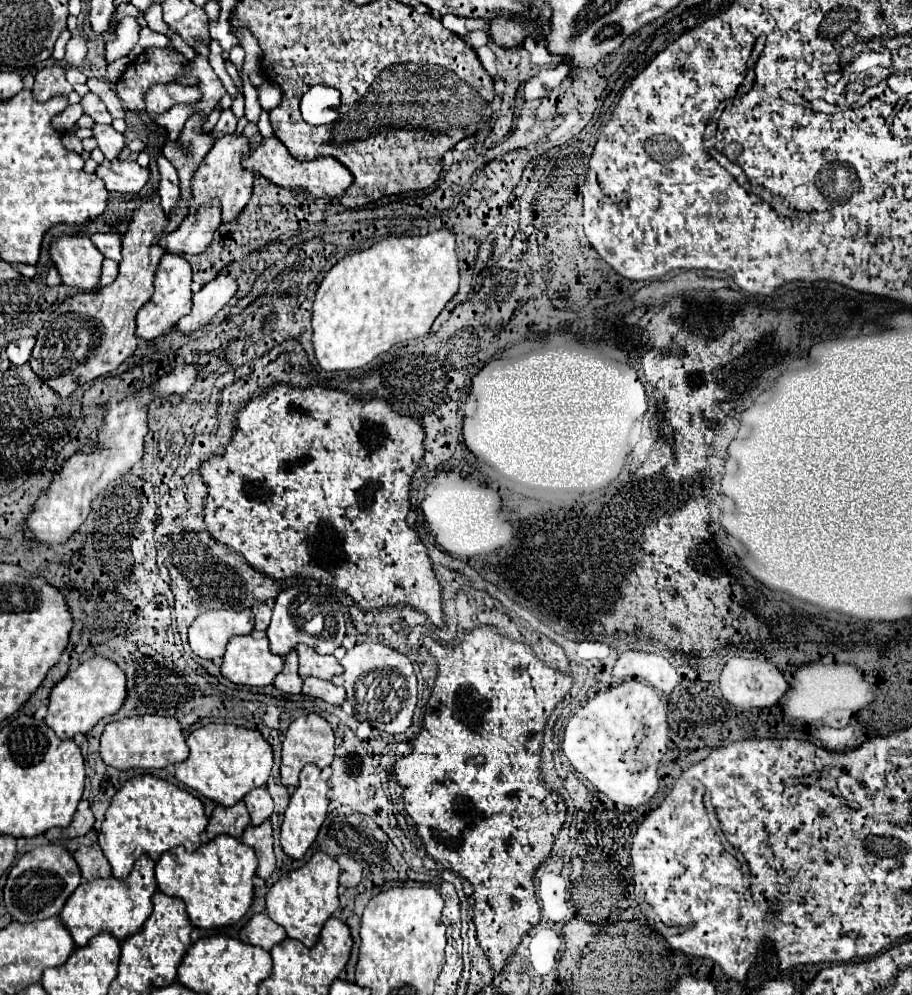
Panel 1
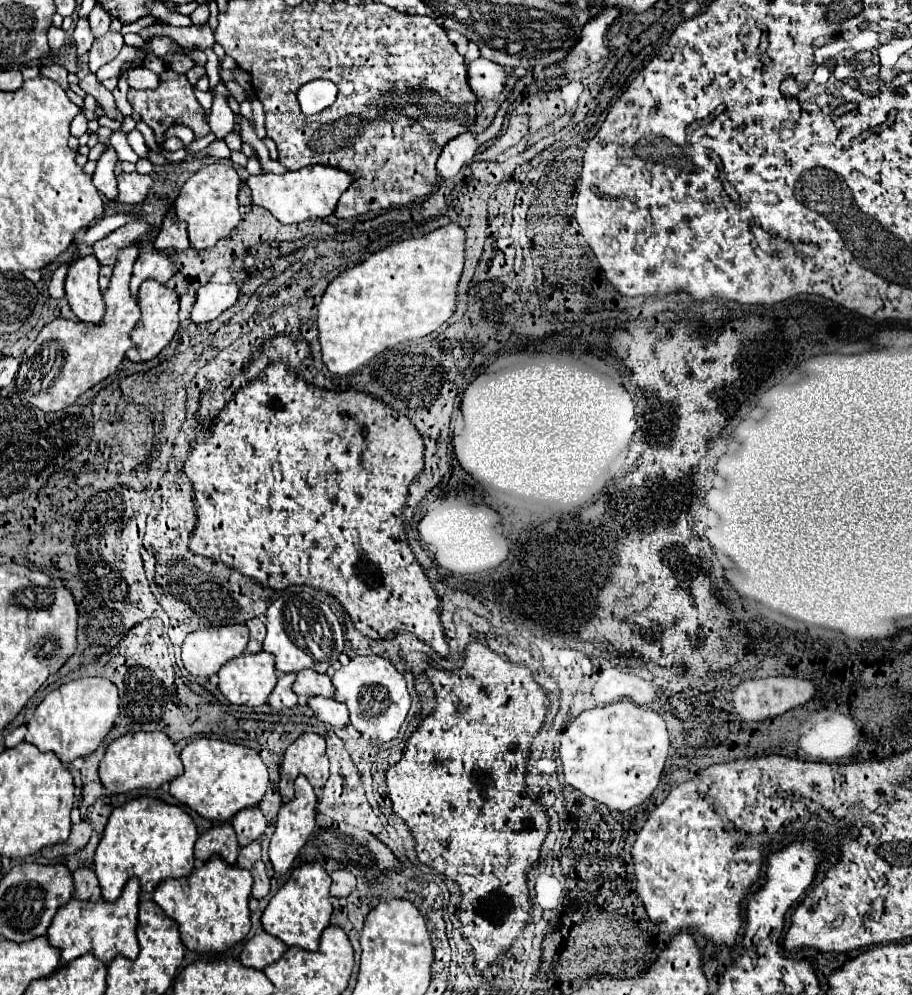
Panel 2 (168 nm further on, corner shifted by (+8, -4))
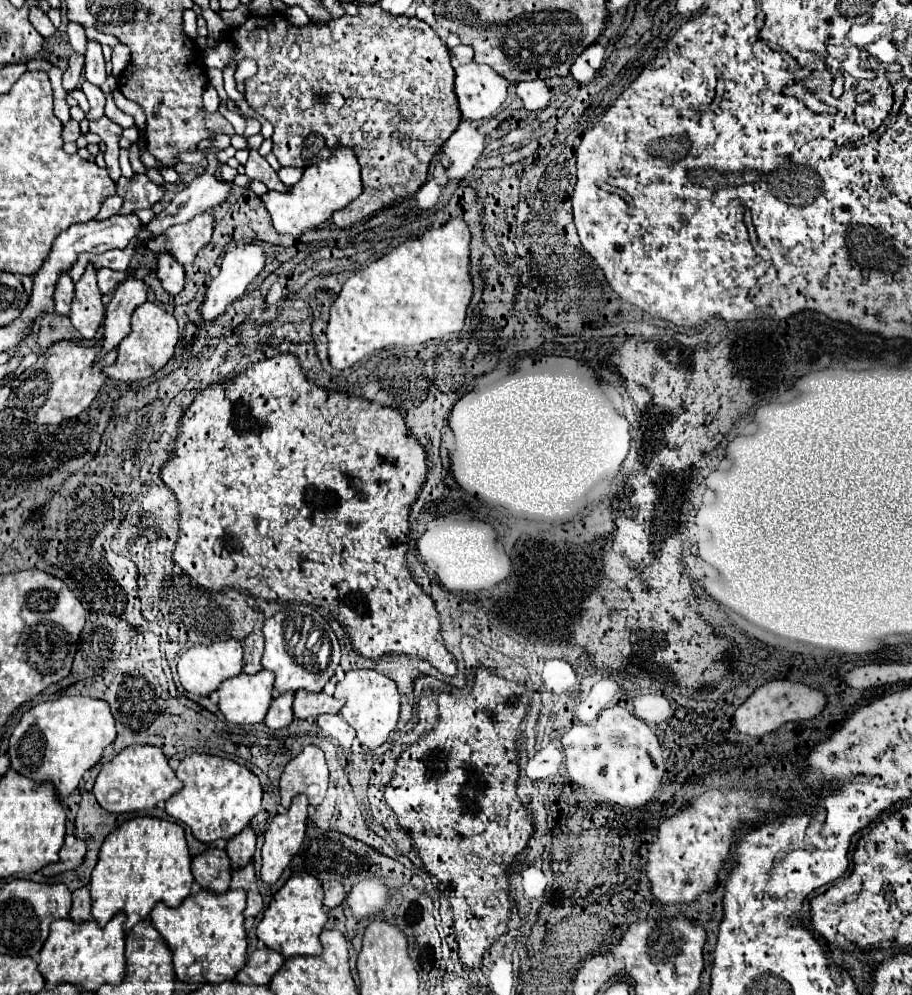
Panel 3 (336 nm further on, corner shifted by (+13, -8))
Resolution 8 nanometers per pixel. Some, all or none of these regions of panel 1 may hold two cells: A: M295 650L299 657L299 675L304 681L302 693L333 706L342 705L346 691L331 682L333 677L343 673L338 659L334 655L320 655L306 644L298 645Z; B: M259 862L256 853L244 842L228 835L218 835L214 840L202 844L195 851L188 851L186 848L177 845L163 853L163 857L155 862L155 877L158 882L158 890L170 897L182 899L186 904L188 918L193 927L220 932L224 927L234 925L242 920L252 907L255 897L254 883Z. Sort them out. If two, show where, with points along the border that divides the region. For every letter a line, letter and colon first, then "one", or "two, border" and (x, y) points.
A: two, border (303, 678), (315, 676), (330, 681)
B: one

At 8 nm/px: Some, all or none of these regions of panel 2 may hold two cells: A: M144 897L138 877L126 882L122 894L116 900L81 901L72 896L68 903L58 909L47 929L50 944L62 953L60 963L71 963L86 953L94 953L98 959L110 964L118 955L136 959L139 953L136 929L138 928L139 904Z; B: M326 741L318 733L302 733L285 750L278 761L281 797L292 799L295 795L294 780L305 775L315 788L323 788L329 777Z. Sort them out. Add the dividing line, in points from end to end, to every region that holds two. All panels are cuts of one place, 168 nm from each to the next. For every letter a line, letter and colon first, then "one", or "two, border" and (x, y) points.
A: one
B: one

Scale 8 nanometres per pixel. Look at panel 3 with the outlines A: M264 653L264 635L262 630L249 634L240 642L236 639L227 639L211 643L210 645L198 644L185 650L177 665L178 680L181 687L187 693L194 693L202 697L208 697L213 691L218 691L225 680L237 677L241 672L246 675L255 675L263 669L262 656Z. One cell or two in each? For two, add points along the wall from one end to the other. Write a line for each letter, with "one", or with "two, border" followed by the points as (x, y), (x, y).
A: two, border (240, 642), (243, 650), (243, 671)

